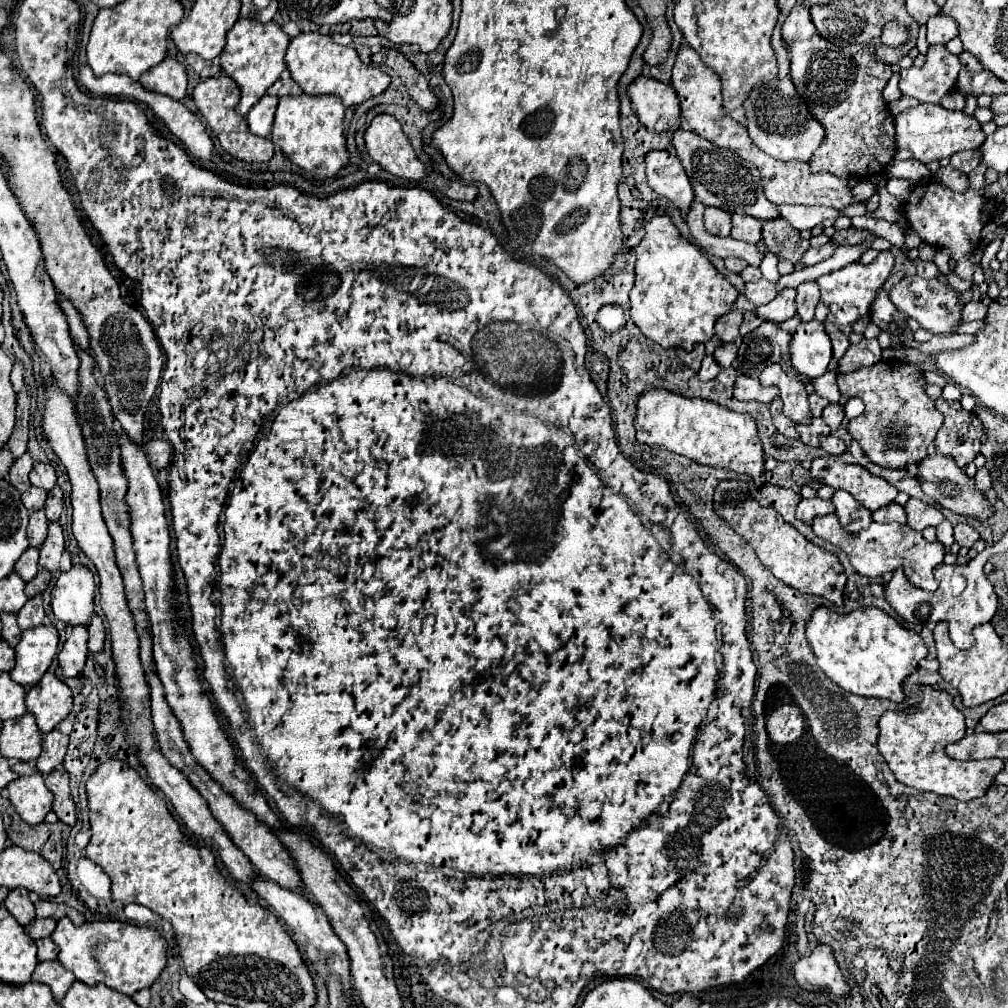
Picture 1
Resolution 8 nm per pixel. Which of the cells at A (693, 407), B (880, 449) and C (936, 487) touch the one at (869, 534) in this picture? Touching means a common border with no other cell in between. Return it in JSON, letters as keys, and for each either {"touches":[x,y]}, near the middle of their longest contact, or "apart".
{"A":"apart","B":"apart","C":"apart"}

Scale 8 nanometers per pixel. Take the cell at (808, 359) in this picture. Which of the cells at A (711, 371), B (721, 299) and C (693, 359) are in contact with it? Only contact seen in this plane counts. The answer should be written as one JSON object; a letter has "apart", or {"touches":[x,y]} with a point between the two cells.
{"A":"apart","B":"apart","C":"apart"}

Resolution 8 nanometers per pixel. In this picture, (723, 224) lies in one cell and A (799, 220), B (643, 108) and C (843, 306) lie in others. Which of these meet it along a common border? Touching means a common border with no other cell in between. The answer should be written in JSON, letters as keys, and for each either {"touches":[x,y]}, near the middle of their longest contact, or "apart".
{"A":"apart","B":"apart","C":"apart"}

